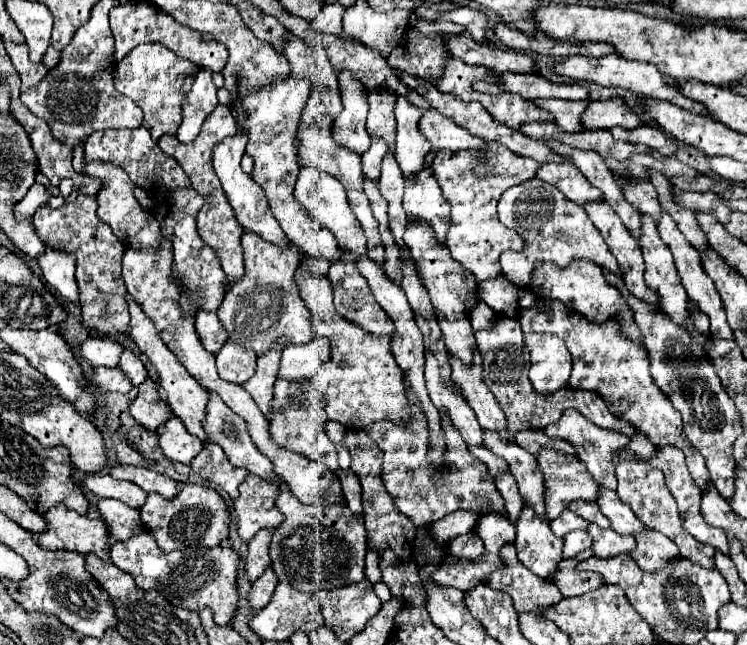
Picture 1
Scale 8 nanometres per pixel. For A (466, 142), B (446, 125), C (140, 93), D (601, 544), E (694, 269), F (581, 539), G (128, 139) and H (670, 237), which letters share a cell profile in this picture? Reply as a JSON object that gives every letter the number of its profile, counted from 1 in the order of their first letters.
{"A":1,"B":1,"C":2,"D":3,"E":4,"F":5,"G":6,"H":4}

